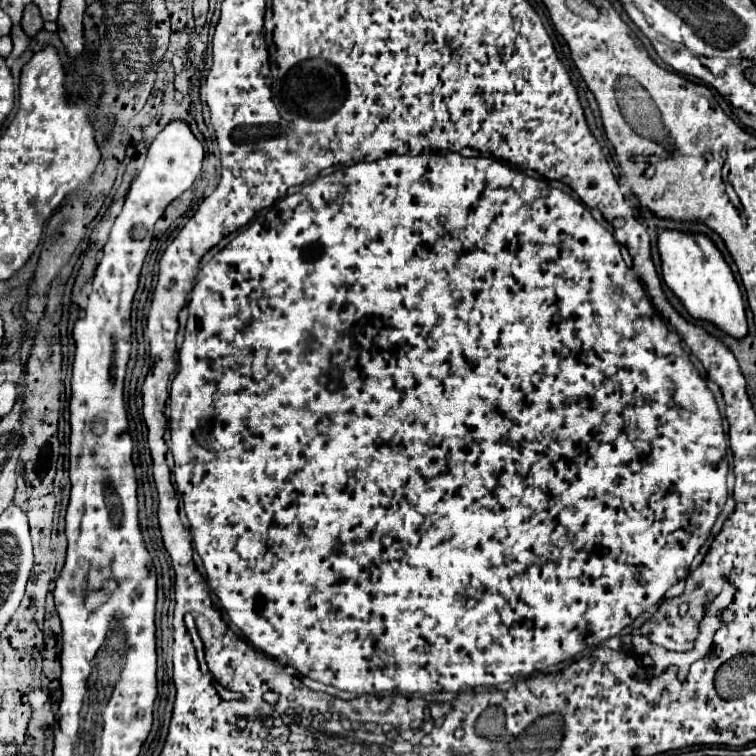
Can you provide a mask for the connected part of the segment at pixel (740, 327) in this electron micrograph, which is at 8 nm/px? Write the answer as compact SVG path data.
M662 231L658 237L662 257L662 277L670 291L680 299L684 309L694 317L716 325L724 335L742 341L748 335L744 299L740 287L716 245L704 235L680 231Z

